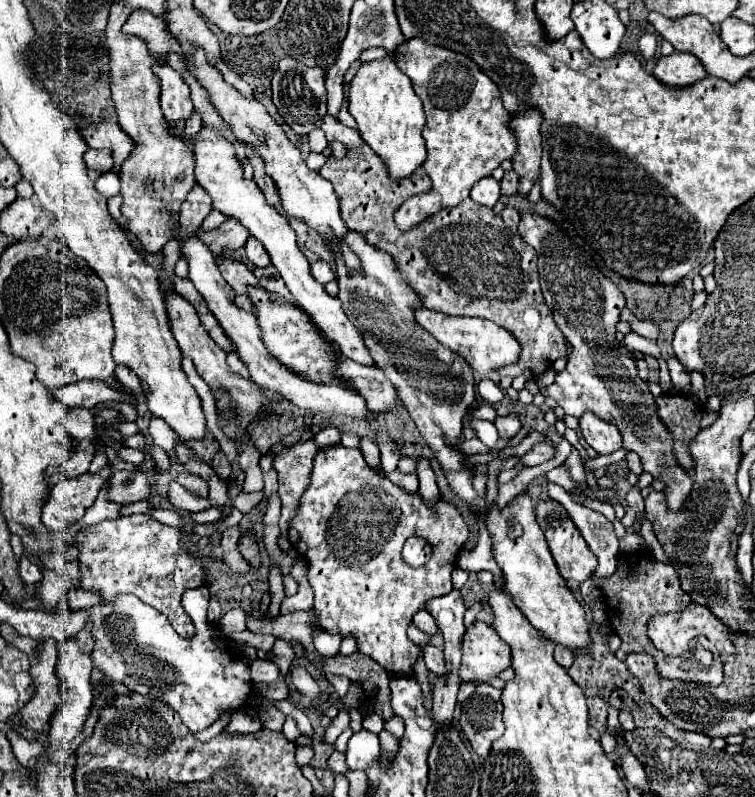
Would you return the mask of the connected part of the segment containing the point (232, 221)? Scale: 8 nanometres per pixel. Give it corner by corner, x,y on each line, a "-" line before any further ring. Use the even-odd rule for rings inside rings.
228,218
218,230
214,232
200,232
200,240
212,250
212,254
230,254
232,250
240,248
248,240
248,230
236,222
236,218

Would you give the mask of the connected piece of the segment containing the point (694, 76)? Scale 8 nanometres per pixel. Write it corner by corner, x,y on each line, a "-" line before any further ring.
680,52
660,56
654,74
660,82
668,86
688,86
708,76
708,72
700,66
700,62
696,62
696,58
692,58
692,54
680,54

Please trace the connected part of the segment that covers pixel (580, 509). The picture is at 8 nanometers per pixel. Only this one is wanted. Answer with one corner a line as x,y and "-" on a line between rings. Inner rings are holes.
548,482
548,496
566,508
572,522
576,524
586,544
590,546
592,554
598,558
598,568
592,574
592,582
594,588
600,590
600,582
604,578
610,578
616,572
618,564
618,538
614,534
612,522
604,514
574,502
570,494
554,482

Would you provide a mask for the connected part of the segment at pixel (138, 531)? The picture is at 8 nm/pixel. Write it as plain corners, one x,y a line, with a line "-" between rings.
132,514
116,520
116,524
98,524
82,530
72,542
78,550
80,588
100,594
104,600
116,600
118,594
134,594
142,602
156,606
176,632
189,638
195,634
191,618
182,610
182,594
204,584
204,568
198,556
182,548
180,530
160,524
152,516

